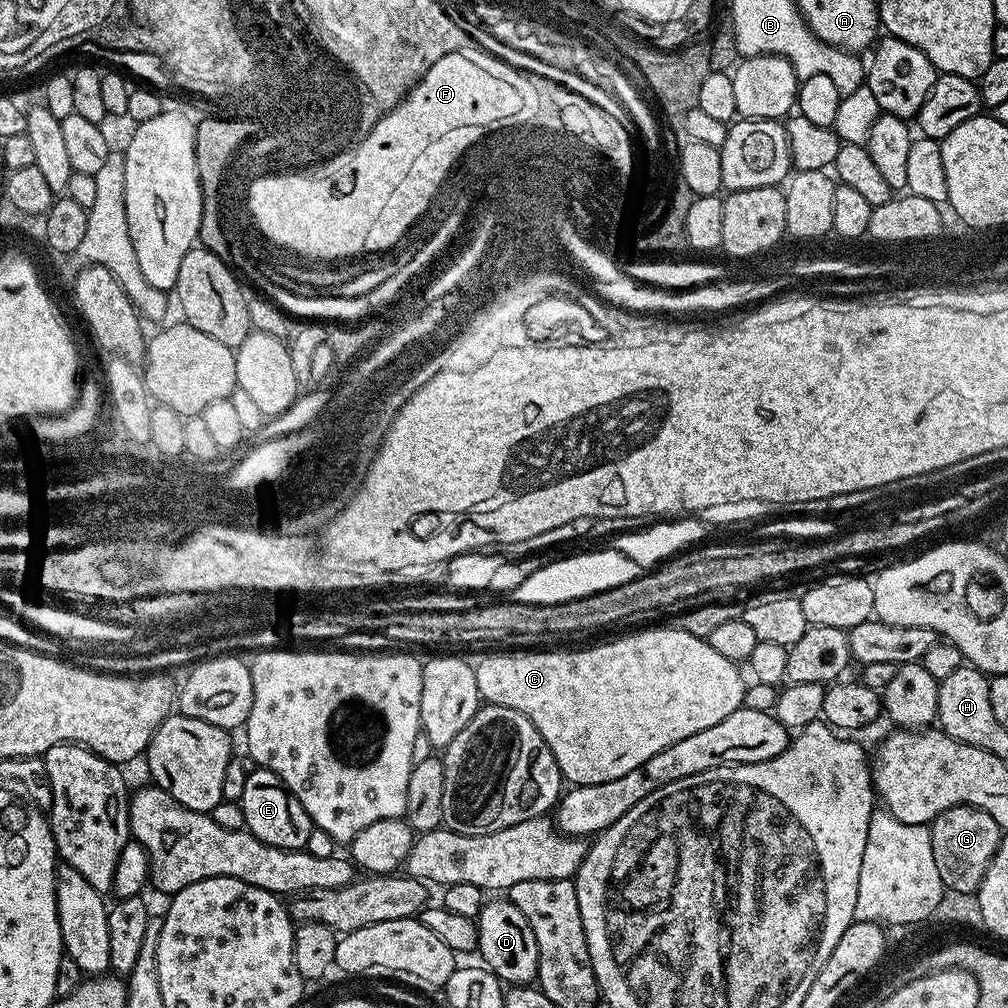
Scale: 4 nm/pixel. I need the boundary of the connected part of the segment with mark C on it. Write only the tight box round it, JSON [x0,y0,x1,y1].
[475,626,746,785]

